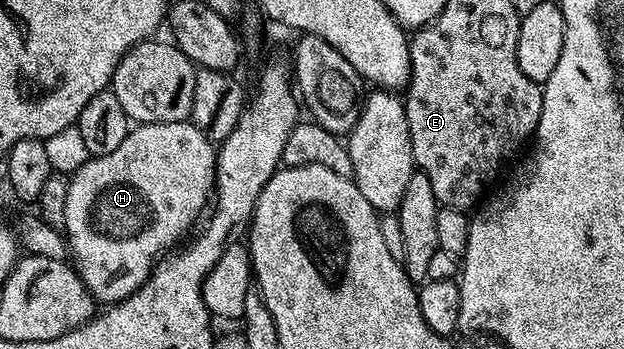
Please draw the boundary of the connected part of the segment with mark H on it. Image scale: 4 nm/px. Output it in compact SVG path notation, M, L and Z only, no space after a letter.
M189 120L184 122L143 122L131 129L130 135L126 137L124 144L120 144L120 148L116 148L116 152L91 156L79 170L69 175L67 182L70 183L66 186L66 199L62 202L62 222L66 225L66 228L64 227L64 237L69 246L69 257L72 259L72 265L84 280L84 284L93 296L95 303L117 304L123 302L125 298L131 298L150 278L150 273L154 271L160 256L165 255L176 244L173 244L173 242L182 237L182 239L185 239L199 225L200 219L203 217L202 209L205 206L207 209L212 202L214 173L217 163L218 155L215 143L206 138L204 132L196 129L193 122Z

